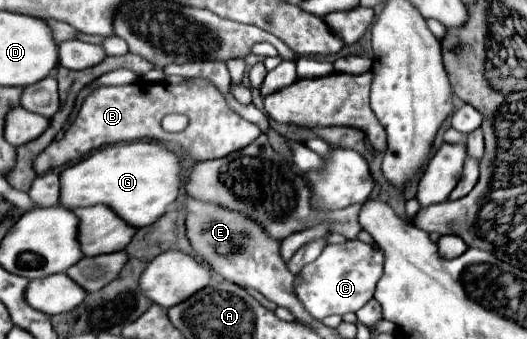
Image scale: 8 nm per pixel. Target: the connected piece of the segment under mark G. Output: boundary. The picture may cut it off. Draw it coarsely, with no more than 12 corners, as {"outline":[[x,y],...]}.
{"outline":[[159,143],[107,145],[61,171],[59,205],[147,227],[181,167]]}

